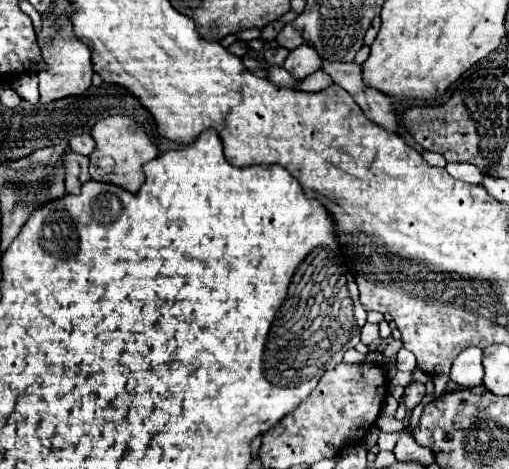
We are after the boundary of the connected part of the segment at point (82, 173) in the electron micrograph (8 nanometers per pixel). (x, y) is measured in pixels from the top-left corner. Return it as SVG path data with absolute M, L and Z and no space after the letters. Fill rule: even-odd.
M66 152L62 156L64 168L66 168L66 192L68 194L78 194L80 186L90 180L88 174L88 156Z

